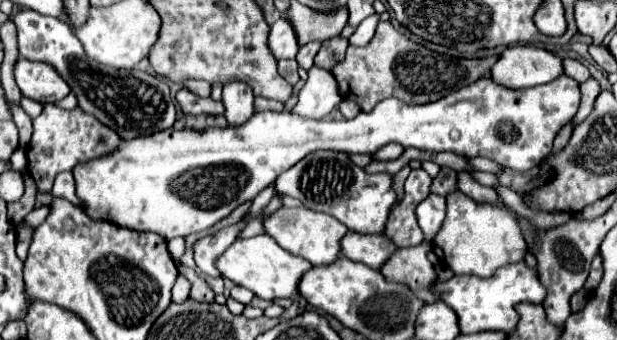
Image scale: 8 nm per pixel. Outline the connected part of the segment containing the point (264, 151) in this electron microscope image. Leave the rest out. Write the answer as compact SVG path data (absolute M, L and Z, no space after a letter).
M559 75L557 79L537 85L533 89L511 91L495 85L491 79L479 79L449 97L443 97L427 105L407 105L397 97L381 101L373 111L359 113L349 121L315 121L293 115L291 111L263 111L253 113L243 125L237 127L209 127L209 129L165 129L149 137L137 137L133 141L123 141L121 149L101 161L89 161L73 169L77 195L85 205L85 211L93 219L107 219L115 225L153 231L165 237L187 237L191 233L201 233L211 229L215 223L225 219L235 207L253 201L259 191L273 185L273 181L291 165L301 161L307 153L319 149L347 151L347 153L375 153L387 143L401 143L407 147L429 149L429 151L453 151L465 157L487 157L511 171L529 171L539 165L539 161L551 153L553 139L557 131L577 113L579 107L579 83L569 75Z

